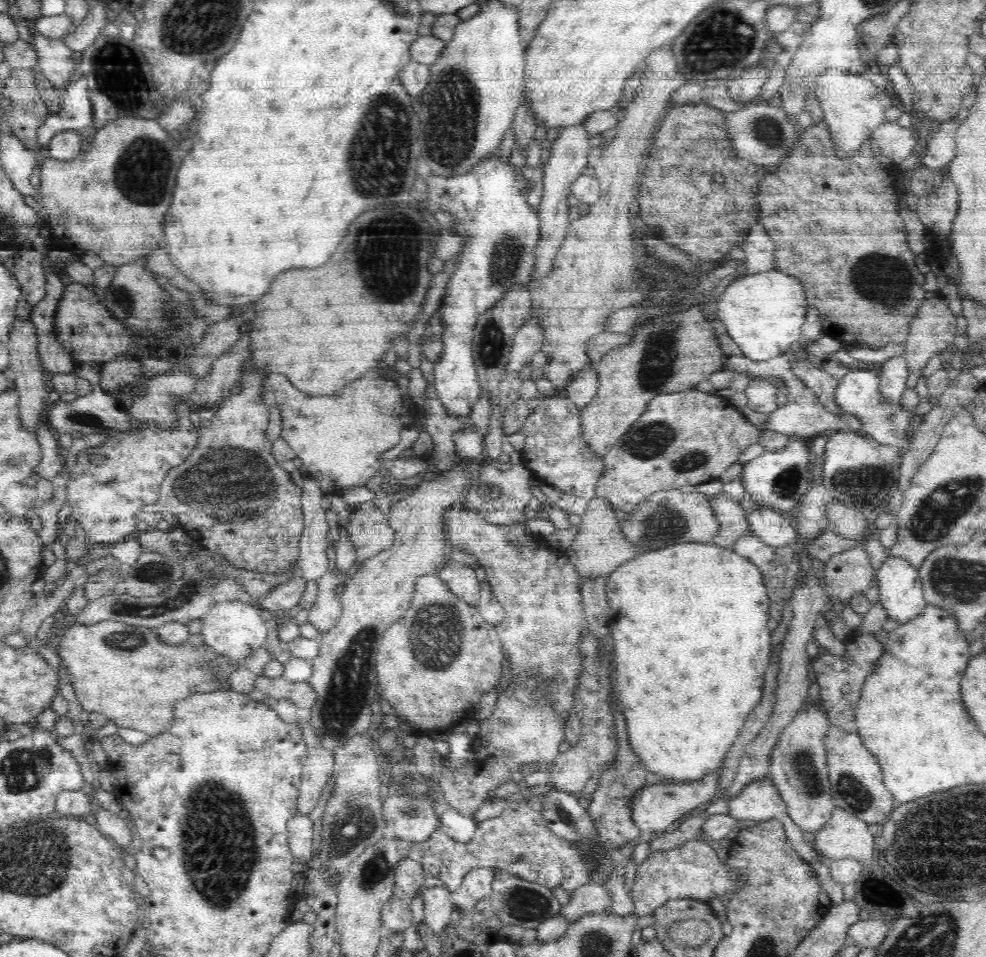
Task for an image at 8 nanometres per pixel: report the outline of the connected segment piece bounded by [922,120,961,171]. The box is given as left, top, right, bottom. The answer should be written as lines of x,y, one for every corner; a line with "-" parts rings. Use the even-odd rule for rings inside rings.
957,120
940,123
940,130
934,132
926,146
926,155
922,159
922,165
926,168
938,171
945,164
952,162
955,157
955,134
959,126

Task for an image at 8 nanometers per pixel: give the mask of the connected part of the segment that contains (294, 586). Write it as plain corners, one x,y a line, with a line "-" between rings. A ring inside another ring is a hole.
300,574
288,581
270,592
264,602
260,604
260,608
281,613
298,606
306,589
307,581

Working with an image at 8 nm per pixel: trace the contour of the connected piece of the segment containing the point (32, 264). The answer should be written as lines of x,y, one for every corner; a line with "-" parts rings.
28,248
20,253
12,268
13,277
21,286
21,298
32,307
37,305
46,294
43,260
44,255

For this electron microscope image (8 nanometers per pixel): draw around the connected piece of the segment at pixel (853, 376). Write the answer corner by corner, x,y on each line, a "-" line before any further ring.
852,368
840,378
835,388
835,399
843,412
854,415
862,423
866,436
874,439
878,445
898,447
900,450
896,451
896,455
903,455
912,446
905,433
910,426
914,410
912,412
903,410
900,402
897,404
883,402
879,389
880,380
882,379
877,370

